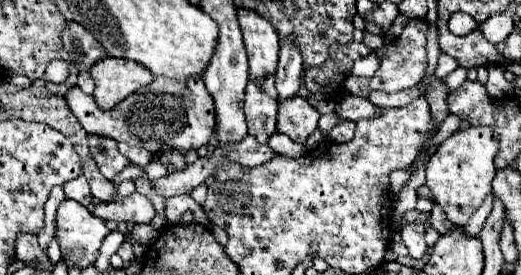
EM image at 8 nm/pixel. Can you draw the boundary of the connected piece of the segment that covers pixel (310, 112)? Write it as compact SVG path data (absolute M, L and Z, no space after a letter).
M292 97L280 103L278 109L278 131L286 133L296 143L306 143L306 139L314 133L318 127L320 113L304 99L304 97Z

